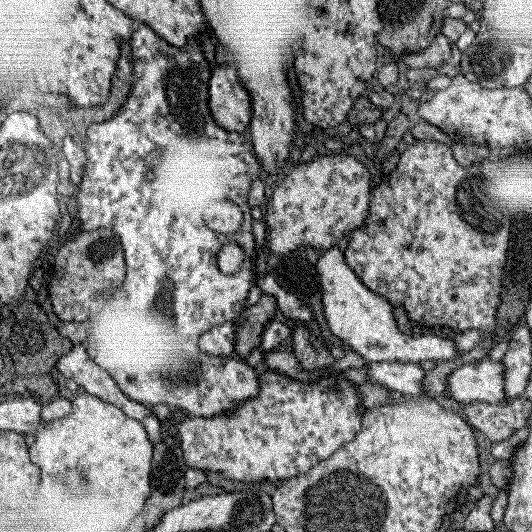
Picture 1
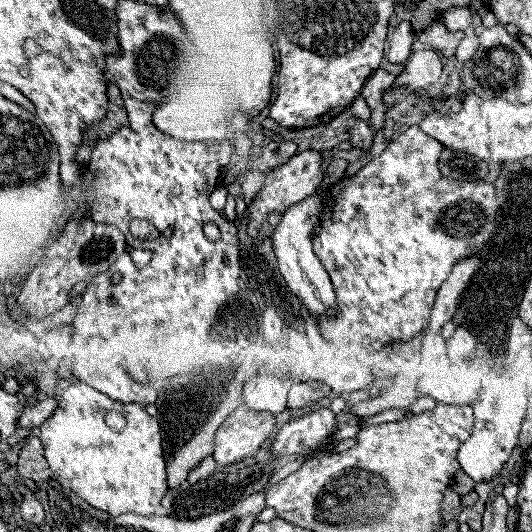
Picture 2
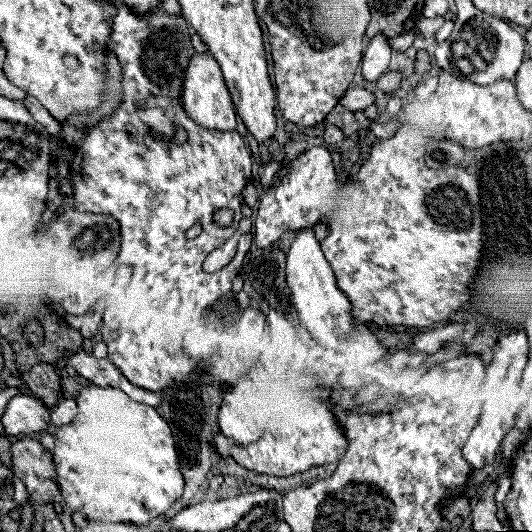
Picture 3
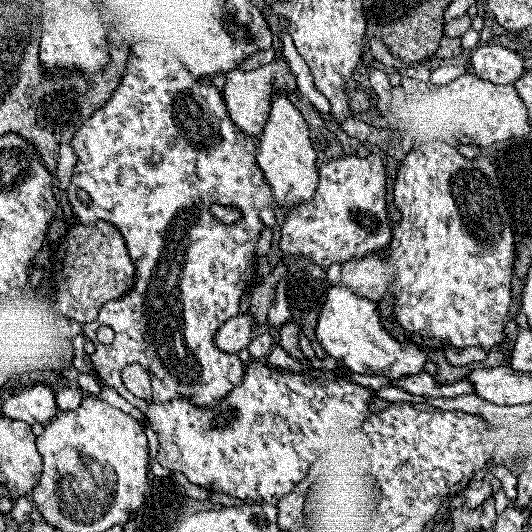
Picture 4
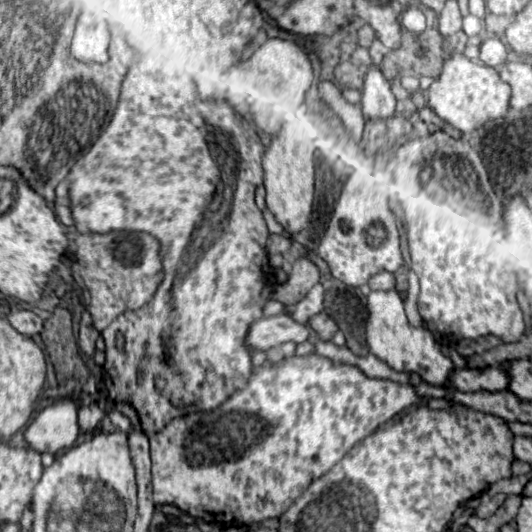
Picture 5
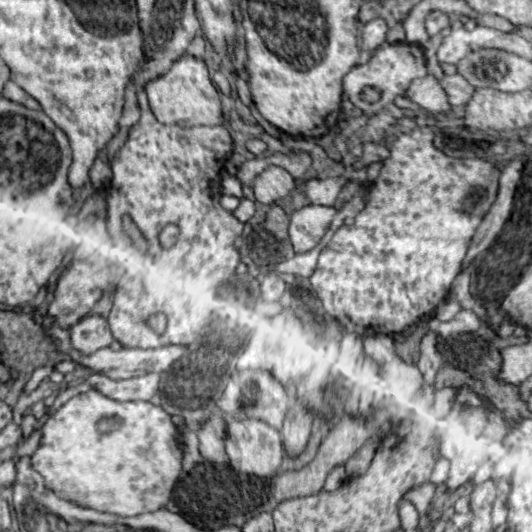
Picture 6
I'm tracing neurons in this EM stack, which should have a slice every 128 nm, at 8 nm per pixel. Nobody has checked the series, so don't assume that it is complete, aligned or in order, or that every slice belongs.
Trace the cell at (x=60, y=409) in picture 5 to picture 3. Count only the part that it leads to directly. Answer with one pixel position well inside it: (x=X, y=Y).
(x=27, y=414)

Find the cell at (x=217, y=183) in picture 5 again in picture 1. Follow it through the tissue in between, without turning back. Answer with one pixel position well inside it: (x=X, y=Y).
(x=151, y=171)

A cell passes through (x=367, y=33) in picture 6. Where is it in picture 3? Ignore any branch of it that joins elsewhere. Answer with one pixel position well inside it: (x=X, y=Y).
(x=376, y=58)

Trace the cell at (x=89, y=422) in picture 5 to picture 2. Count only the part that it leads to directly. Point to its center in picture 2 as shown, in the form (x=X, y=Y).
(x=34, y=415)

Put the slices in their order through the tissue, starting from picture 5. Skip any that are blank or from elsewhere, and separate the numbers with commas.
5, 4, 1, 3, 2, 6

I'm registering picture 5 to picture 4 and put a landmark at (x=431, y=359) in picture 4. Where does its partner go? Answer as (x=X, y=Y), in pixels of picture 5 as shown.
(x=447, y=349)

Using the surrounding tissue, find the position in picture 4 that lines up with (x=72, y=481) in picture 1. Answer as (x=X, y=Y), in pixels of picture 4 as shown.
(x=78, y=475)

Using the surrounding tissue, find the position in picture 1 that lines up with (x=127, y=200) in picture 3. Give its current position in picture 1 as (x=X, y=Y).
(x=128, y=207)

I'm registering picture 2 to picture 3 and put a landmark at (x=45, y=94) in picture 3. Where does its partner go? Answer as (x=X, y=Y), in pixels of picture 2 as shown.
(x=35, y=92)

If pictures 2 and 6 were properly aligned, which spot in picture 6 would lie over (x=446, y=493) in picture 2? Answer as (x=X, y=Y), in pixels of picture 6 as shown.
(x=438, y=489)

